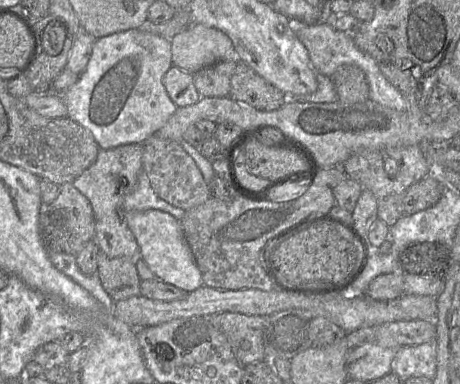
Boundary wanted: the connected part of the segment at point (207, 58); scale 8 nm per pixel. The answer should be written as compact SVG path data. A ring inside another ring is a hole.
M202 24L184 29L170 41L172 64L189 74L222 60L236 59L228 35Z

